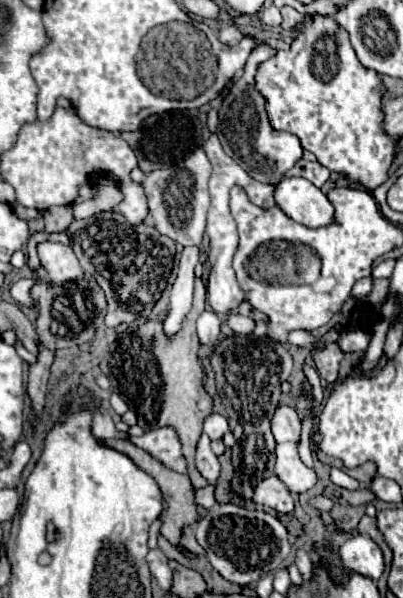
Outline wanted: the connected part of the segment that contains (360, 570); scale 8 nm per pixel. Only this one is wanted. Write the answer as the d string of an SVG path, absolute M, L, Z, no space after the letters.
M367 535L349 537L339 547L339 559L345 575L363 575L377 581L383 573L383 553L377 543Z

